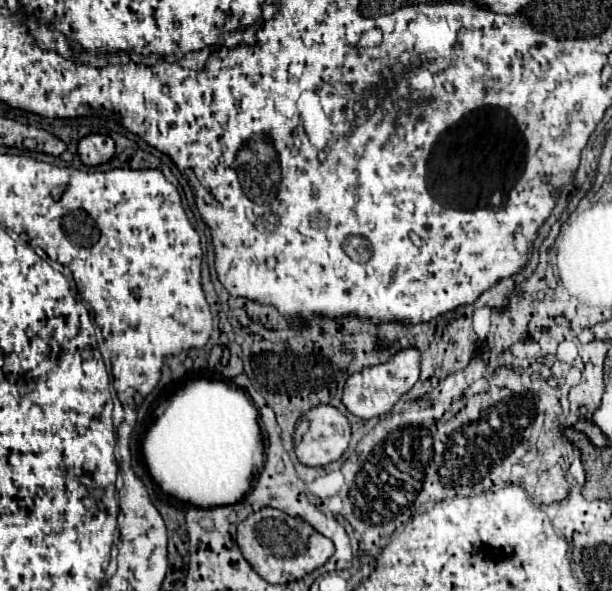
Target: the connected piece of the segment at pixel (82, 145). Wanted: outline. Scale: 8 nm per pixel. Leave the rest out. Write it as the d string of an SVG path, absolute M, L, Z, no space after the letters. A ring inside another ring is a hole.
M87 135L79 141L79 157L87 167L109 163L115 157L115 143L107 135Z

